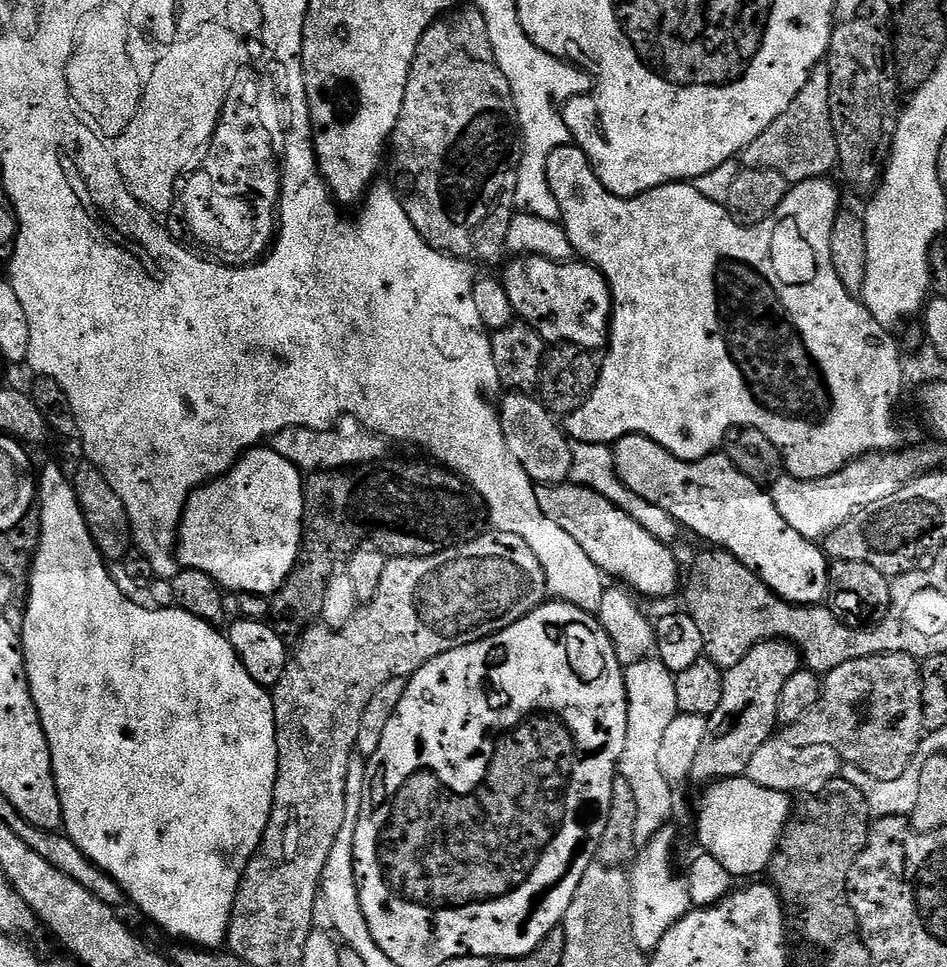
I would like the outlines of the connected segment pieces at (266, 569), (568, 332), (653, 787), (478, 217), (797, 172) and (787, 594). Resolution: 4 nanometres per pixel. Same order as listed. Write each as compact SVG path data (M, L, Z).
M257 446L237 460L236 465L225 475L216 480L209 480L207 484L201 484L188 499L188 504L184 508L184 516L180 519L180 535L176 542L176 559L180 568L193 568L202 570L202 574L210 574L214 582L218 582L221 588L229 592L249 592L259 596L269 598L275 596L286 581L288 575L296 569L296 564L300 560L300 548L304 544L304 485L305 477L299 468L294 466L294 462L286 462L282 454L278 454L270 446Z
M523 254L517 255L512 258L508 264L508 269L505 270L504 276L502 275L502 283L506 294L510 298L510 306L513 313L523 323L529 324L541 338L544 339L549 345L555 346L557 344L573 344L579 348L587 348L589 350L597 350L596 348L603 349L608 343L608 330L612 327L612 291L608 285L608 279L600 273L600 269L594 267L593 264L587 262L561 262L558 260L547 260L544 256L525 256Z
M645 658L625 667L624 671L627 726L618 772L633 787L634 798L637 799L635 842L638 846L643 846L630 864L632 925L637 934L652 932L650 940L653 945L662 942L667 932L693 907L687 879L683 875L676 876L675 870L672 869L672 847L676 844L676 836L668 828L661 830L674 808L673 785L659 767L659 746L663 732L676 715L679 715L674 680L675 675L666 670L666 666L658 658Z
M457 6L451 12L444 13L439 20L435 20L426 30L426 34L422 34L422 38L418 42L418 50L412 59L410 66L410 74L406 82L406 94L402 98L402 110L398 114L398 122L392 131L392 138L390 141L390 156L392 152L392 177L391 183L394 185L398 198L402 202L402 206L406 210L406 214L410 214L410 222L414 222L414 230L418 230L418 234L422 234L422 238L434 250L445 252L447 256L456 256L459 260L467 260L469 262L477 262L481 260L482 263L488 264L491 260L496 260L500 255L505 255L508 247L508 231L514 219L514 213L517 211L516 206L516 187L518 186L518 166L522 162L522 150L524 149L524 142L520 135L520 119L516 116L516 103L514 102L514 94L510 90L510 82L506 82L506 74L502 74L502 66L498 66L498 62L494 58L494 50L490 46L490 30L486 30L486 18L482 18L482 14L475 6Z
M824 62L817 64L810 78L806 78L806 86L798 90L798 98L794 98L794 102L790 102L790 106L786 106L786 110L782 110L782 114L778 114L778 118L774 118L774 122L770 122L770 126L766 126L766 130L762 130L762 134L758 134L758 138L754 138L754 142L750 142L738 157L744 168L774 170L782 174L789 185L827 177L828 171L837 167L839 158L838 142L830 118L830 70Z
M623 436L611 445L616 473L638 498L666 510L681 529L689 528L696 536L709 540L709 545L728 552L742 562L772 592L791 604L819 604L828 600L828 565L830 563L819 543L807 540L798 530L788 528L772 505L771 495L761 485L742 474L723 454L713 454L701 460L679 460L658 442L645 436Z

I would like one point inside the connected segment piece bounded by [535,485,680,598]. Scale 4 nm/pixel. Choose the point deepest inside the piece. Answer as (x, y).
(621, 547)

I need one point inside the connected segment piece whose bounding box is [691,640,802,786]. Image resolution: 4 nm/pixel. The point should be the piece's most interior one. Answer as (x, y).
(745, 719)

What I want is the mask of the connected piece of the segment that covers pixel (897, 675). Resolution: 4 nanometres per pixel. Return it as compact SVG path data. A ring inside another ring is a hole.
M891 652L842 662L842 666L830 670L823 677L820 697L814 702L814 706L810 706L804 716L798 718L798 722L787 725L783 731L782 738L790 742L790 746L830 746L838 750L845 765L866 770L866 774L879 780L898 778L912 765L913 758L920 751L920 741L926 735L917 657Z

